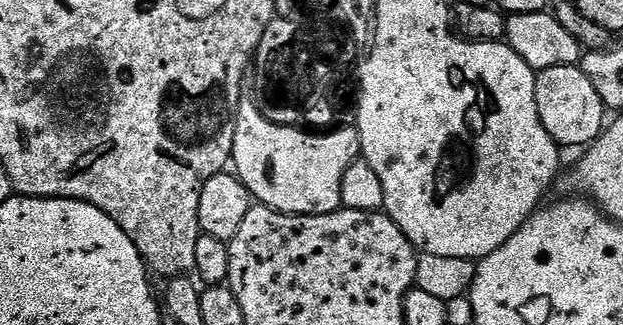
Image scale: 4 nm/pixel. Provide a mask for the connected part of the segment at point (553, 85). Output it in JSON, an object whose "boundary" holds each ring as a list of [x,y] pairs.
{"boundary":[[[577,65],[538,71],[535,105],[539,105],[539,117],[547,133],[562,148],[588,148],[590,143],[600,137],[607,123],[605,103],[599,97],[599,93],[595,93],[595,85],[591,85],[587,73],[583,73]]]}

